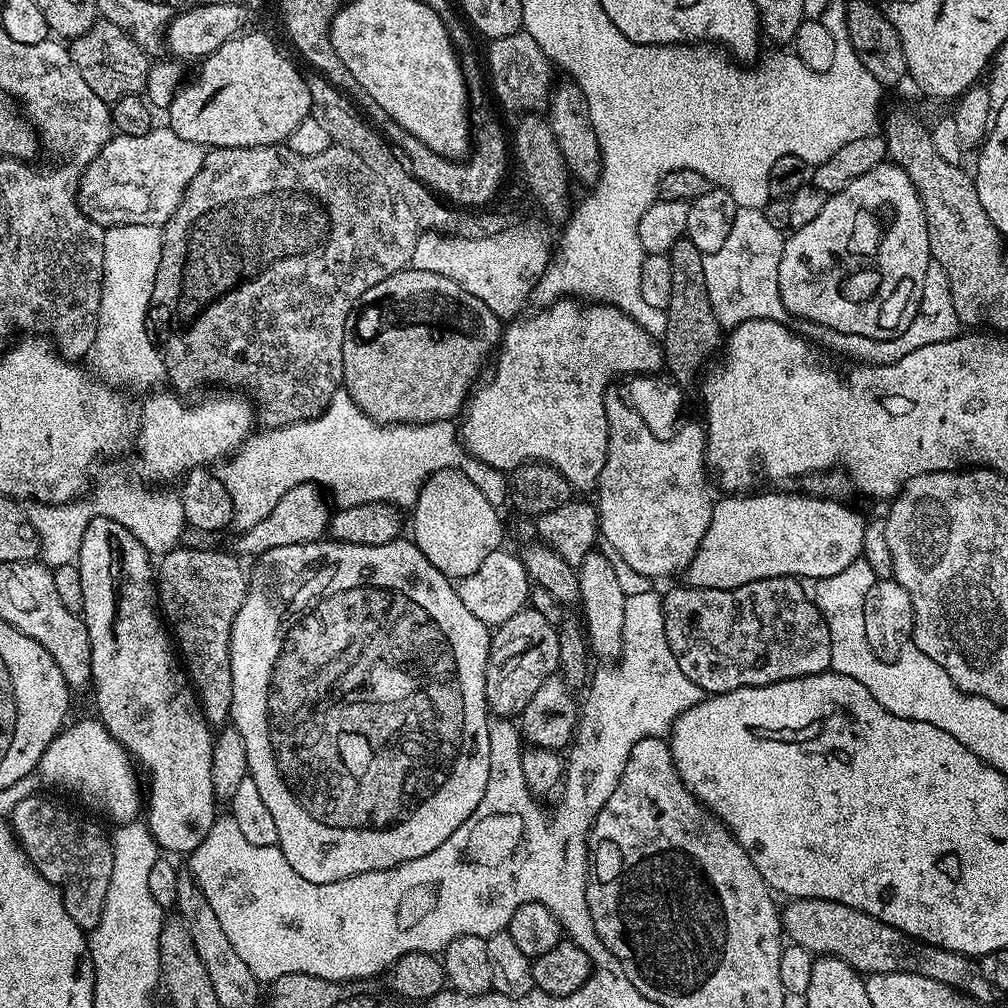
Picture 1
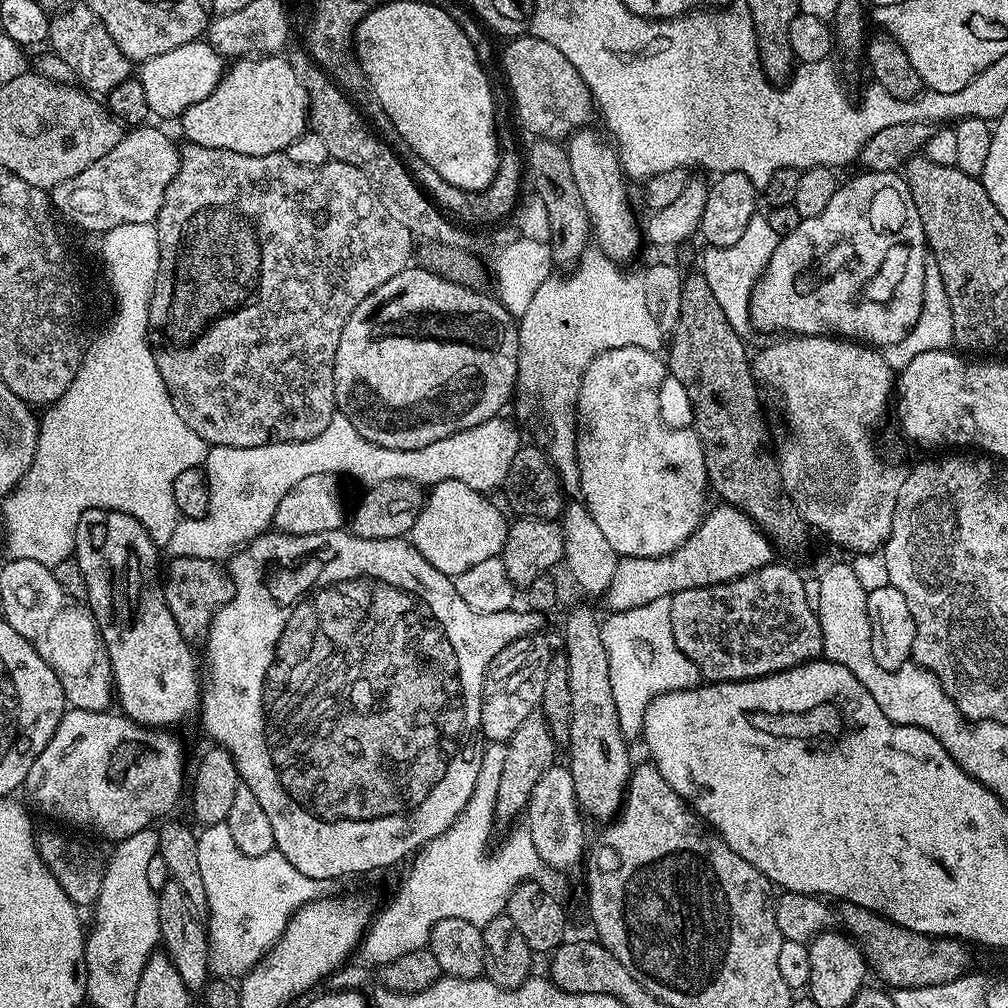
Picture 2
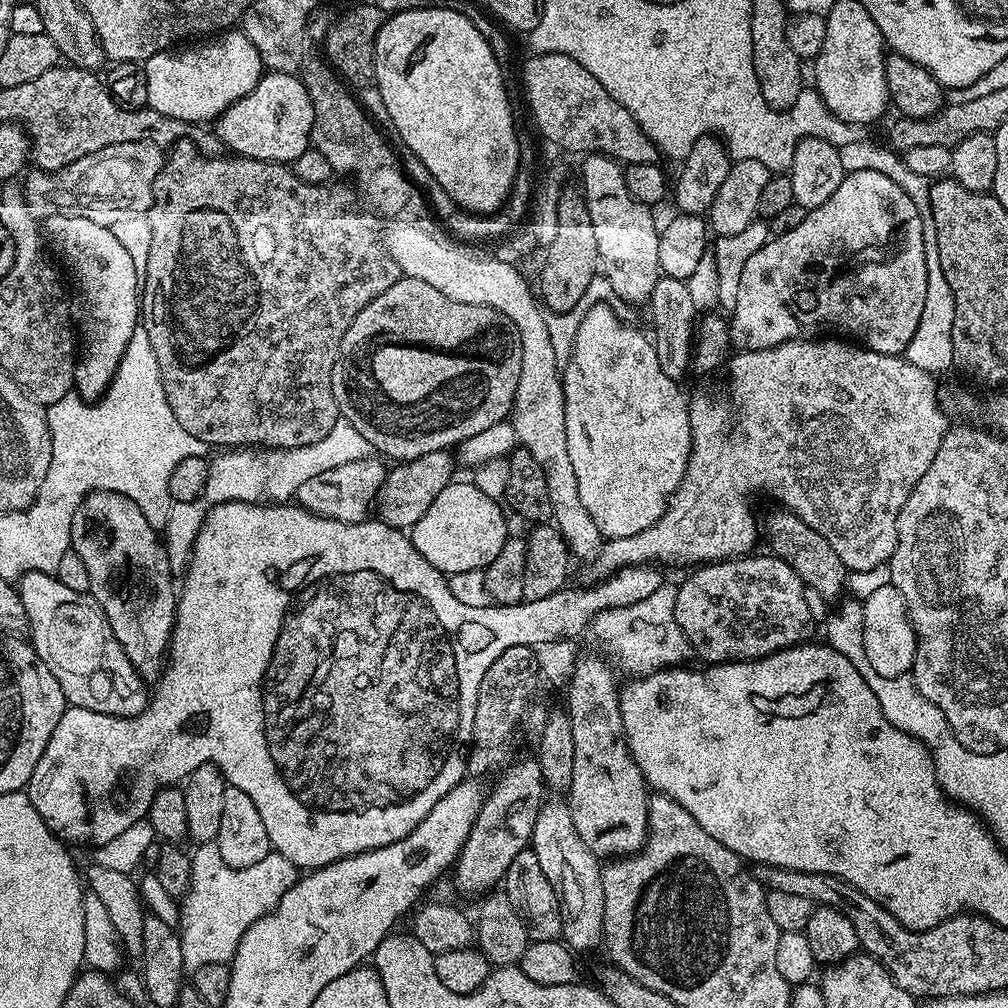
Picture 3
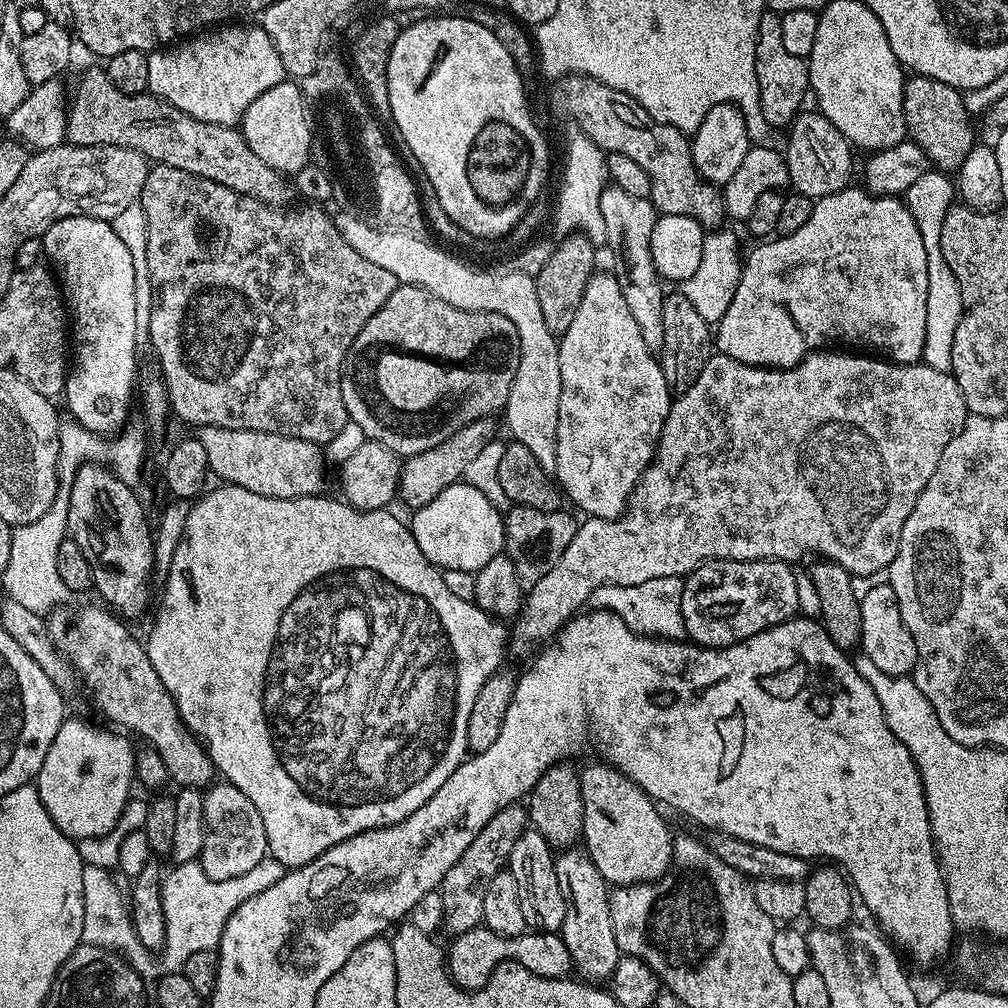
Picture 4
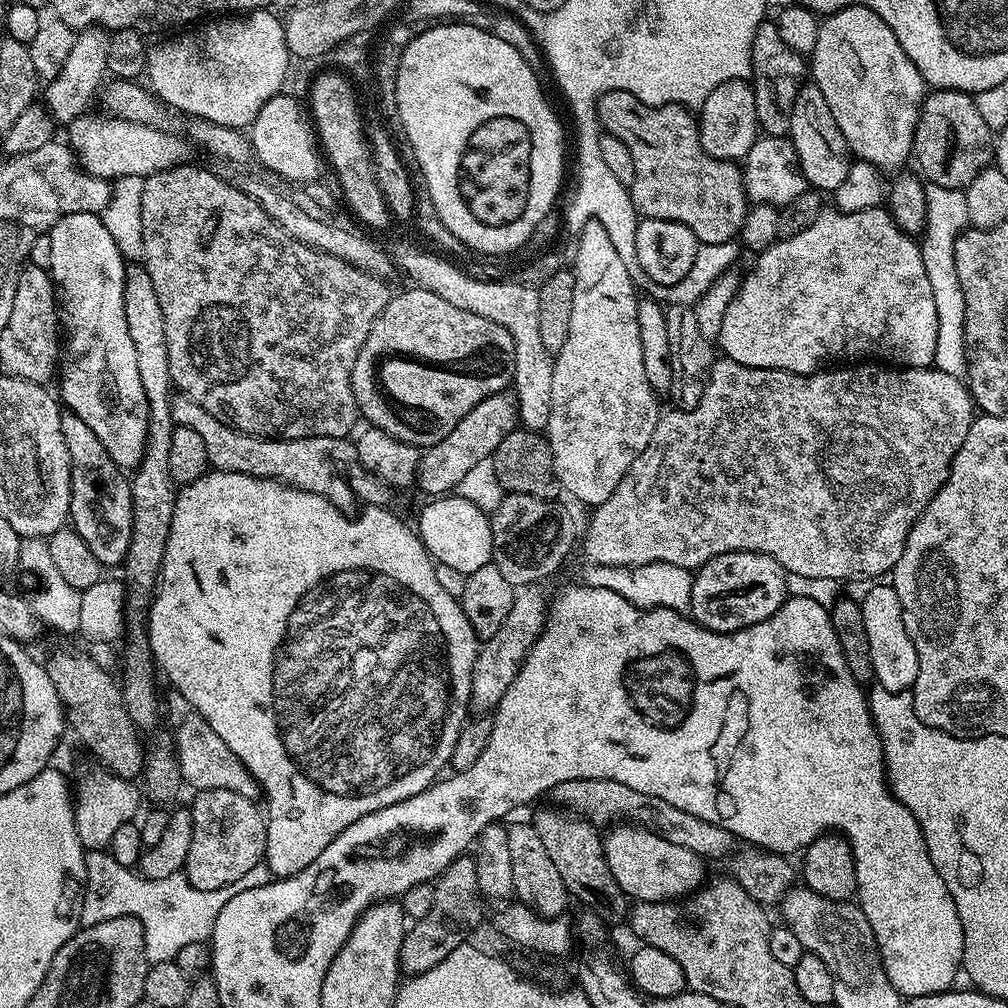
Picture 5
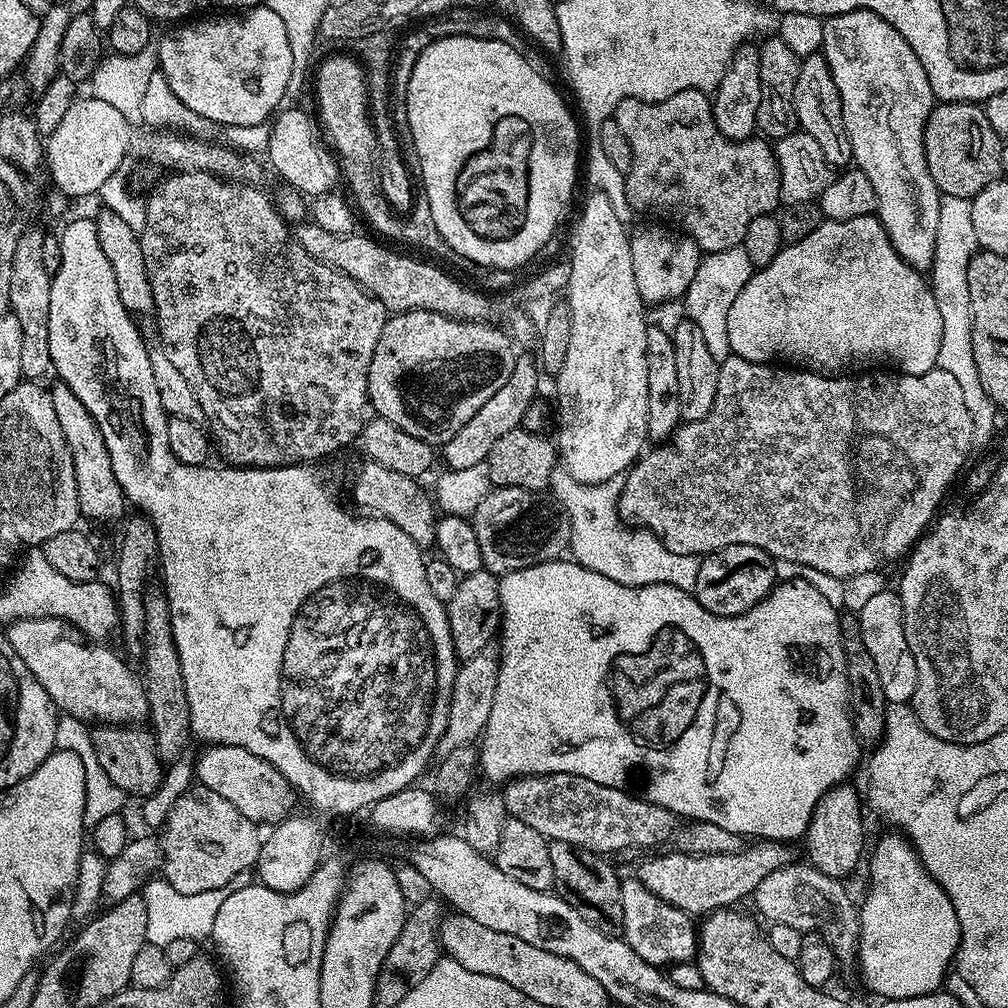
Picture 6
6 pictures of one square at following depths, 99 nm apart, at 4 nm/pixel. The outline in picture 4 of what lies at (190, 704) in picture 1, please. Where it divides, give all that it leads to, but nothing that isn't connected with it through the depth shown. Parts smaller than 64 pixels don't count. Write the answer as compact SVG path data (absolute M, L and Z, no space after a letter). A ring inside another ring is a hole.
M89 462L76 472L68 503L68 536L78 542L82 554L86 554L86 562L90 562L92 583L95 591L100 591L99 599L124 618L140 616L147 610L148 599L152 596L152 588L148 583L154 577L154 532L150 524L148 528L148 516L139 498L132 492L135 492L133 485L119 480L111 468Z

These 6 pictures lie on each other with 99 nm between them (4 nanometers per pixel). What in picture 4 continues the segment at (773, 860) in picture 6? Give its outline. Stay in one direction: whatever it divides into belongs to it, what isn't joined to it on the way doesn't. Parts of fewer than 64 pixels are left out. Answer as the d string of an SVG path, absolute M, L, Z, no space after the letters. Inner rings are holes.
M599 763L579 769L584 807L583 847L609 886L649 884L672 864L673 833L668 833L667 826L660 821L661 809L652 797L611 764Z

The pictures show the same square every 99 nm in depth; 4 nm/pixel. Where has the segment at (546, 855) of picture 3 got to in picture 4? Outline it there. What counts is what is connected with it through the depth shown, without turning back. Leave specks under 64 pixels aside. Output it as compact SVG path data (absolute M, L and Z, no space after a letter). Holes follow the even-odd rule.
M576 846L556 856L556 873L558 886L562 886L566 898L566 918L559 936L569 951L575 975L588 982L607 981L614 974L622 955L618 938L614 938L614 922L610 922L610 886L602 874L598 874L587 851Z

